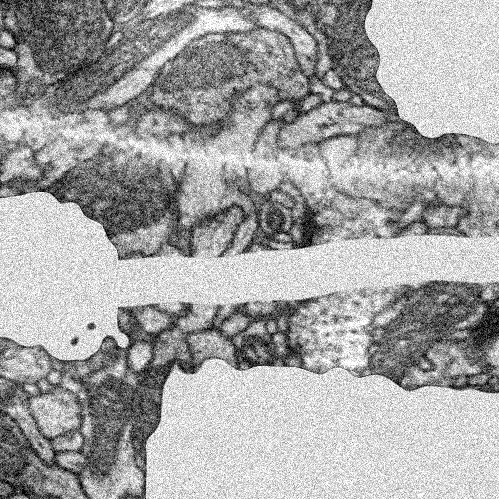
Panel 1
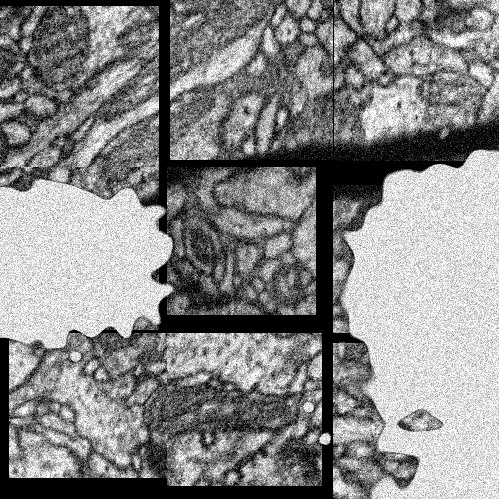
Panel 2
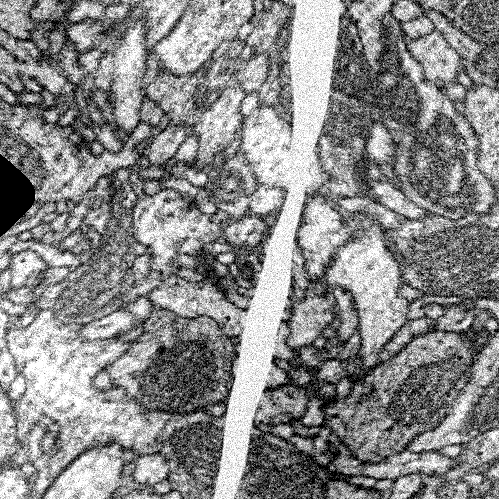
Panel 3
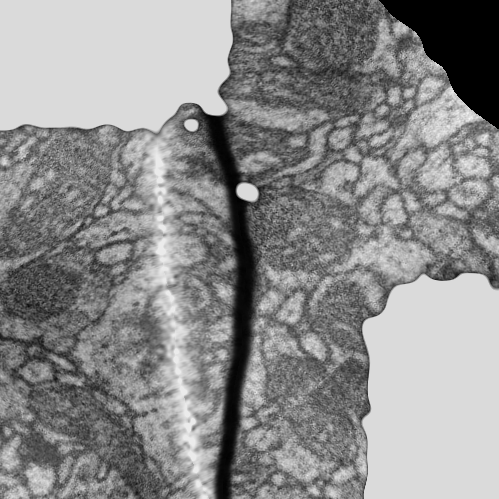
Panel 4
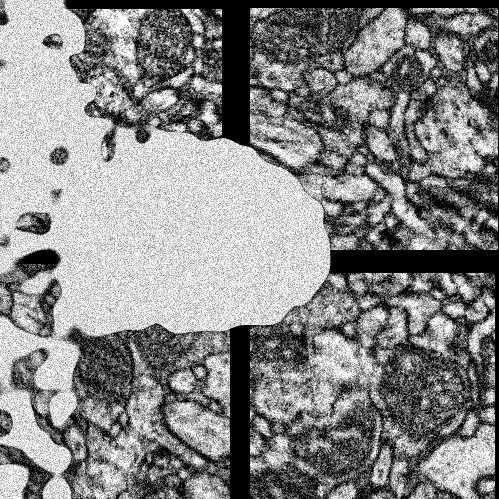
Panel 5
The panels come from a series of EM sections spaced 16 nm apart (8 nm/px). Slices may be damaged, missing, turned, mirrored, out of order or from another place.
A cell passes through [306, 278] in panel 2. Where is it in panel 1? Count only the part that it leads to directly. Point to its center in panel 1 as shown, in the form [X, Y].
[255, 351]

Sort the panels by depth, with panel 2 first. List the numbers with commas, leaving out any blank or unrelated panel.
2, 1, 4, 5, 3

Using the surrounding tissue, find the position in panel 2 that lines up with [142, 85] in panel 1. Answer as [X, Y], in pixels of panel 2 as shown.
[221, 76]

